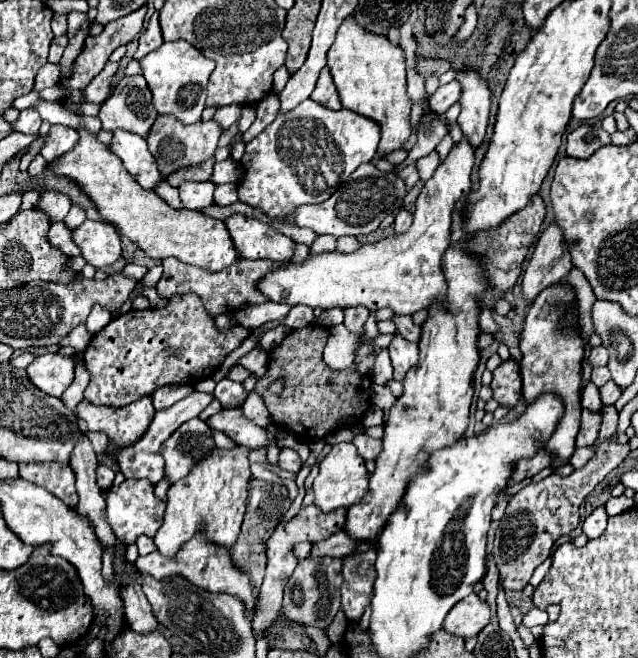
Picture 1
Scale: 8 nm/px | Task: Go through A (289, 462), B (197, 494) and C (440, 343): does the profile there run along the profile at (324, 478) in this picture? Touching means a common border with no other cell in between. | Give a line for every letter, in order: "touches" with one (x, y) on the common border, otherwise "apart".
A: apart
B: apart
C: touches (364, 495)

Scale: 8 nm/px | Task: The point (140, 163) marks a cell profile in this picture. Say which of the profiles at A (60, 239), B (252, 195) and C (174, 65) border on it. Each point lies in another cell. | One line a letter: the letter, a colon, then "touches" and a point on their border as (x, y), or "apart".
A: apart
B: apart
C: apart

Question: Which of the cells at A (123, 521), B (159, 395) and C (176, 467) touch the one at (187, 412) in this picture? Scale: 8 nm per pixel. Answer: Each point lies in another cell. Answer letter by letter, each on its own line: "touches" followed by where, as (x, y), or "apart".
A: touches (142, 478)
B: touches (175, 403)
C: touches (167, 439)

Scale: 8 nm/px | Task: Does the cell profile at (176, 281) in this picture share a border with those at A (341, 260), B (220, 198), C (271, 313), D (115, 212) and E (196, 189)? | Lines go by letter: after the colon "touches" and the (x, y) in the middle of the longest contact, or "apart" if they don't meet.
A: touches (260, 279)
B: apart
C: touches (249, 304)
D: touches (197, 266)
E: apart

